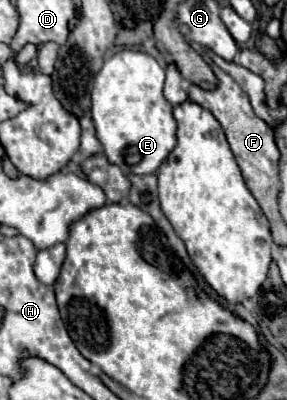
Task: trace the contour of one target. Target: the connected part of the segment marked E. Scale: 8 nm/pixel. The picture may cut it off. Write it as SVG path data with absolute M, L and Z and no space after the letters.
M130 49L118 51L110 59L106 59L104 67L98 71L94 79L90 113L94 119L96 135L104 147L104 155L110 159L110 163L118 165L124 175L156 173L176 145L176 121L172 117L172 105L164 99L162 91L164 91L164 69L160 67L160 63L152 55Z

